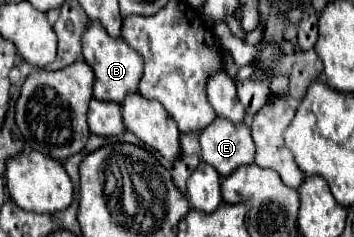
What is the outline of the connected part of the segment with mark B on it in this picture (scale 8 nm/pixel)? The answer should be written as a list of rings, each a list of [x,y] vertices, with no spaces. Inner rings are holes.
[[[92,21],[82,35],[82,55],[84,55],[84,61],[94,69],[94,75],[96,75],[94,97],[98,101],[112,101],[122,105],[128,93],[138,91],[138,81],[142,73],[142,57],[132,47],[128,47],[122,39],[110,37],[106,29],[96,21]]]

